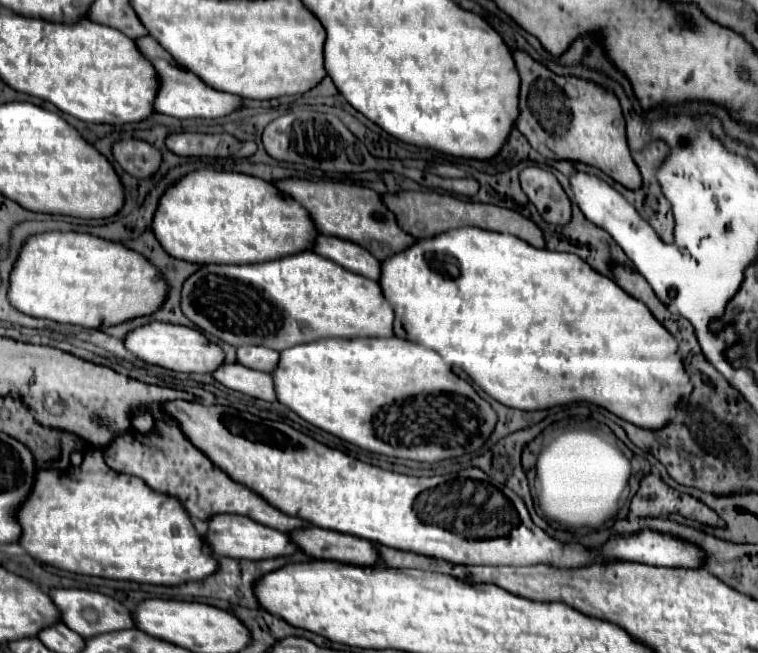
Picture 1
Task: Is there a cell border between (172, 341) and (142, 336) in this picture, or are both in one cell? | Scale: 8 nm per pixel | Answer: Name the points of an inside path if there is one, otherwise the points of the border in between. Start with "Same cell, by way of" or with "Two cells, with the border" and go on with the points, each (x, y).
Same cell, by way of (157, 336)

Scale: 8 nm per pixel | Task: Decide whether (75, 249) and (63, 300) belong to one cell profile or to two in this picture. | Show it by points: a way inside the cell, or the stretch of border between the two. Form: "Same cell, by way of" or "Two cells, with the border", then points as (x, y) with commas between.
Same cell, by way of (55, 271)

